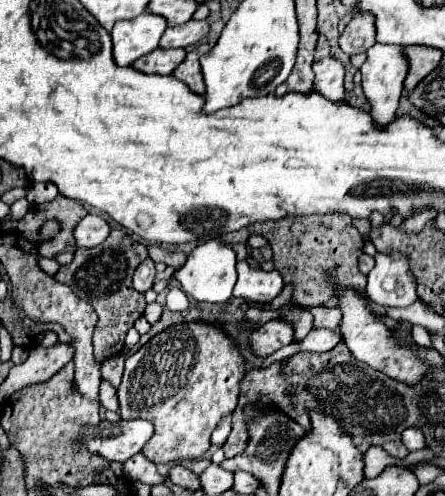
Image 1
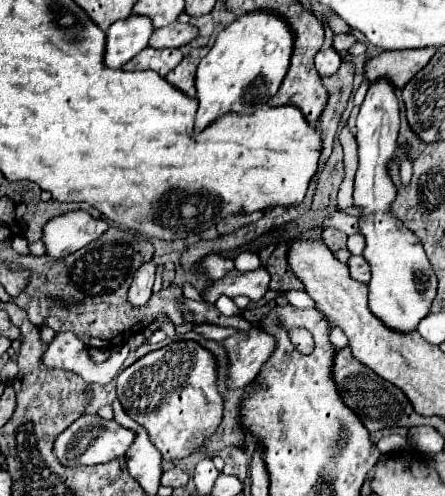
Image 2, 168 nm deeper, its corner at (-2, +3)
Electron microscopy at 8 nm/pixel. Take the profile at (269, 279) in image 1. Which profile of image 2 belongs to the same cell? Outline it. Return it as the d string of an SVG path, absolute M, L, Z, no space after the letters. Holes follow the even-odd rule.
M261 266L249 274L241 274L239 270L231 270L225 278L221 278L219 282L211 284L205 292L203 298L211 304L215 304L215 300L225 294L229 298L235 296L247 296L251 298L251 302L259 302L265 292L269 290L269 272Z

